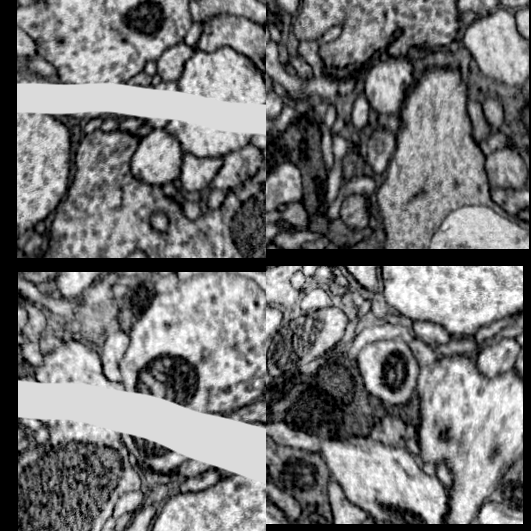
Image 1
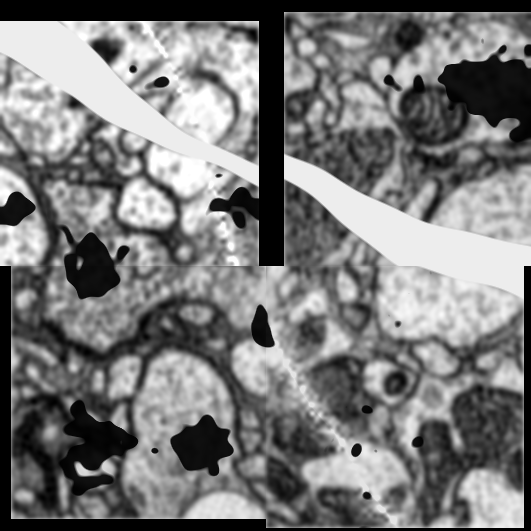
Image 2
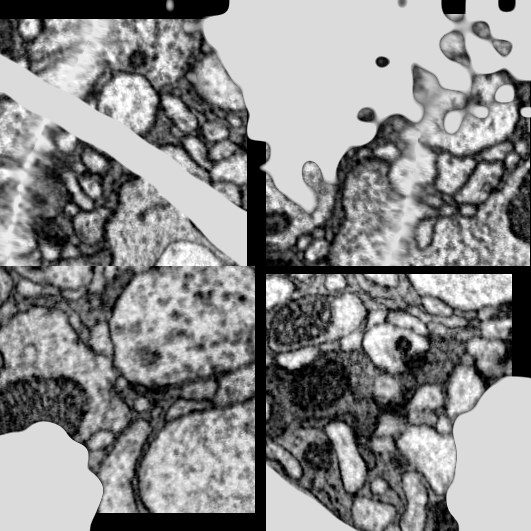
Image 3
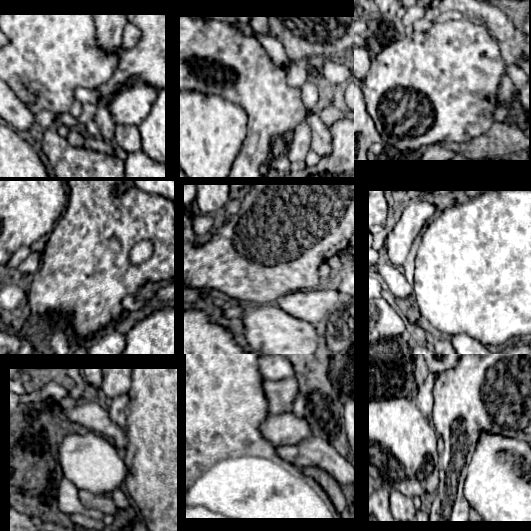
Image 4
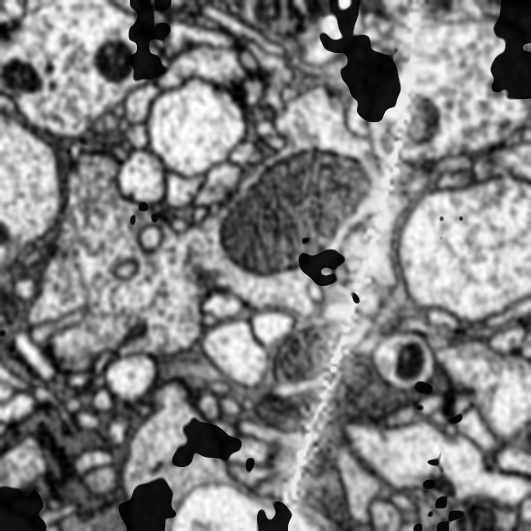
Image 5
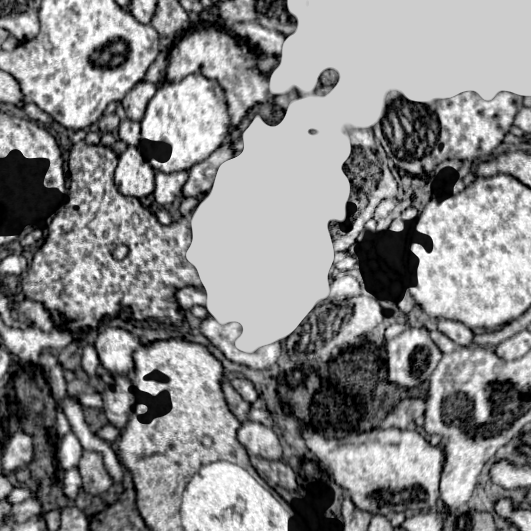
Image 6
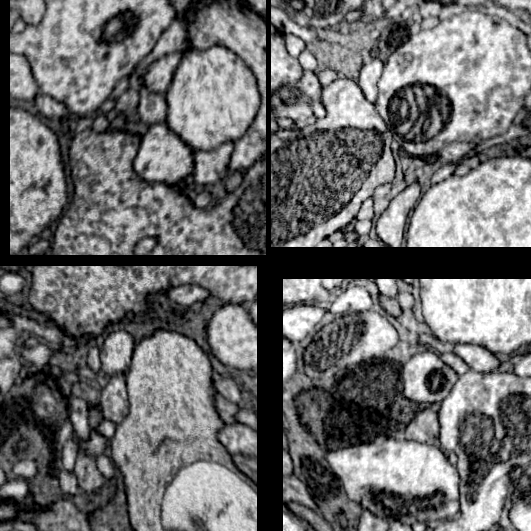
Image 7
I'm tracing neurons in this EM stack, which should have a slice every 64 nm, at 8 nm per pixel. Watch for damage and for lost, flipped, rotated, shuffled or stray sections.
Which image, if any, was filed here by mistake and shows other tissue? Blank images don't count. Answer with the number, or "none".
none

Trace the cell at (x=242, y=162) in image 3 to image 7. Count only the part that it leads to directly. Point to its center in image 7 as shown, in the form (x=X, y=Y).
(x=243, y=440)

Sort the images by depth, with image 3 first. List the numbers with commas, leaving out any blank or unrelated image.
3, 5, 1, 6, 7, 2, 4

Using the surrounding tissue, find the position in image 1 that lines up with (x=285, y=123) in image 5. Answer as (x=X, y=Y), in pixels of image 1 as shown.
(x=40, y=375)

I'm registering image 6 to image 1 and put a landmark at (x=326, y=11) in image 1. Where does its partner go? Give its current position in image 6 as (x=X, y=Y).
(x=57, y=271)

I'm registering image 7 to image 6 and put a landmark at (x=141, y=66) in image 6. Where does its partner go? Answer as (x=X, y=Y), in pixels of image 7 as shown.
(x=160, y=35)

